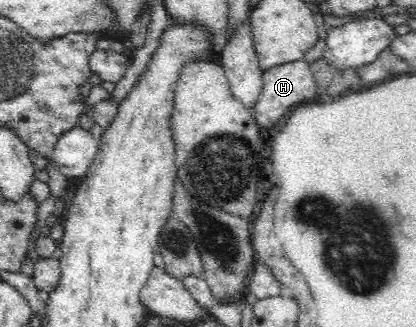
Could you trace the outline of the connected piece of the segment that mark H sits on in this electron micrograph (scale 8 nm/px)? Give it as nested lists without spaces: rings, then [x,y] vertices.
[[[304,60],[292,61],[284,63],[284,65],[272,67],[268,71],[264,71],[263,86],[254,102],[251,115],[254,122],[260,127],[272,127],[282,119],[288,109],[295,109],[300,106],[302,101],[312,99],[318,92],[318,86],[313,77],[310,65]]]

